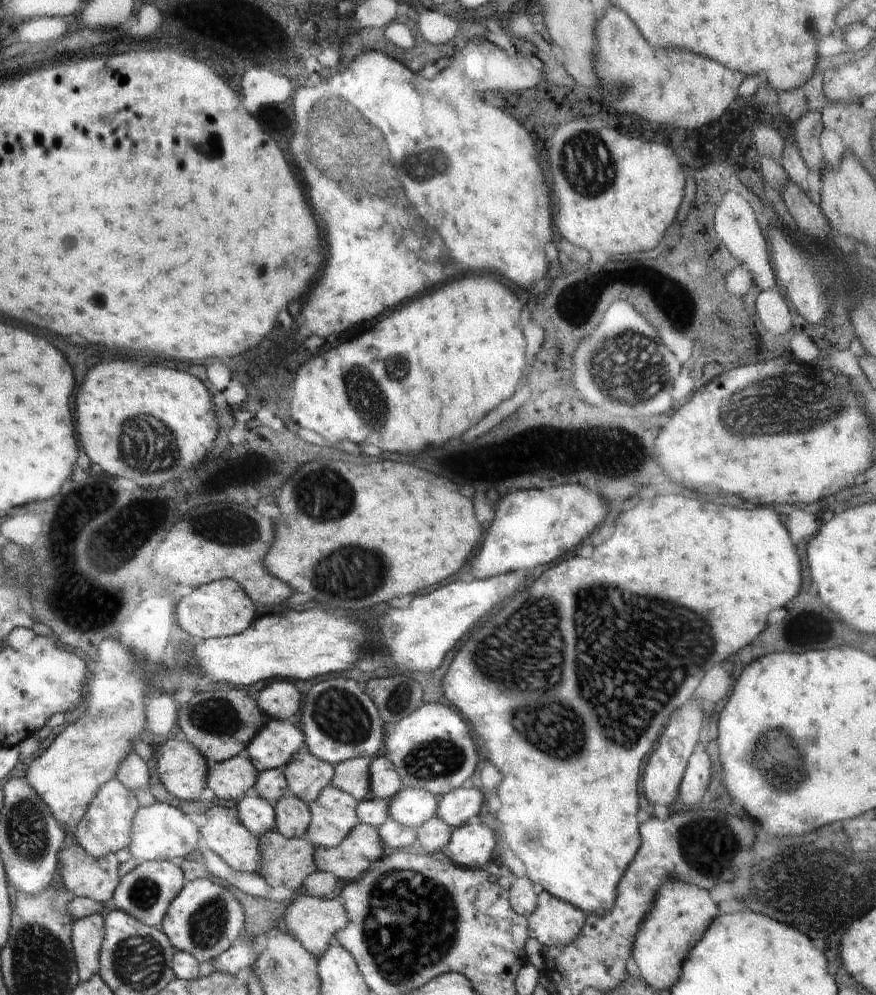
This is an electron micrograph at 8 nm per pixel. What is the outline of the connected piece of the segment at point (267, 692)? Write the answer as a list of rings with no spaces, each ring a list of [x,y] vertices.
[[[280,679],[266,686],[256,702],[259,710],[269,719],[288,721],[288,718],[300,710],[300,704],[304,700],[292,682]]]

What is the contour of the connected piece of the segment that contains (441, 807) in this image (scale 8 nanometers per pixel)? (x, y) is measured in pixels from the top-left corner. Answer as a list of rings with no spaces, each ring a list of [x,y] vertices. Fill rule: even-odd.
[[[458,787],[439,798],[436,816],[454,830],[478,816],[483,802],[486,801],[477,788]]]

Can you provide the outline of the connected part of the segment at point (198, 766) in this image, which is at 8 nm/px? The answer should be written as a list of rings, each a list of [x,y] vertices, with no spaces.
[[[169,739],[155,748],[152,767],[169,794],[196,801],[207,787],[210,763],[188,740]]]

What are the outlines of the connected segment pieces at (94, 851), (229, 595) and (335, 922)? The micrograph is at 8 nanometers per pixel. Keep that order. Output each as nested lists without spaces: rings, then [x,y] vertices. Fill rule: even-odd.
[[[117,778],[109,781],[98,790],[97,797],[89,806],[84,820],[76,826],[78,830],[75,835],[79,846],[84,847],[94,859],[129,848],[133,842],[133,819],[140,808],[133,790]]]
[[[222,579],[197,586],[190,594],[175,601],[175,617],[178,620],[178,626],[182,626],[182,630],[190,637],[202,642],[210,638],[240,634],[250,628],[252,622],[258,617],[254,602],[246,596],[242,586],[232,579]]]
[[[302,894],[286,908],[281,921],[281,928],[285,929],[302,947],[309,951],[317,960],[328,950],[329,943],[334,940],[336,932],[346,927],[348,923],[347,913],[340,897],[315,898],[308,894]]]

